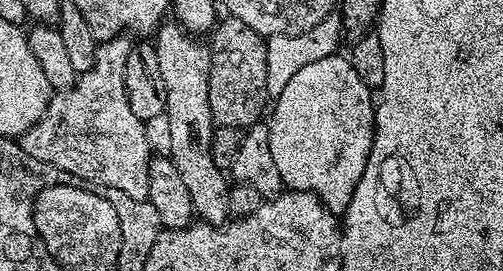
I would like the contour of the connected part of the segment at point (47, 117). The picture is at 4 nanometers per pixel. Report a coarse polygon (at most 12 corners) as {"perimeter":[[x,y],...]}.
{"perimeter":[[128,37],[50,97],[27,156],[148,199]]}

